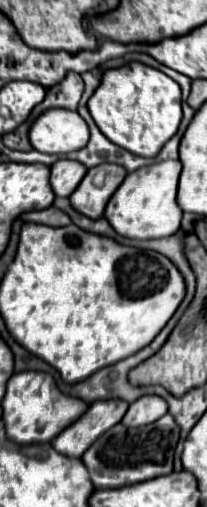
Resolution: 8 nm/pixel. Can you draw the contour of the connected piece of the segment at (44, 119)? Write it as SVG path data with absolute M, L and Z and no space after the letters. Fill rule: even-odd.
M44 111L30 129L30 143L42 153L70 153L86 147L90 131L76 111Z

